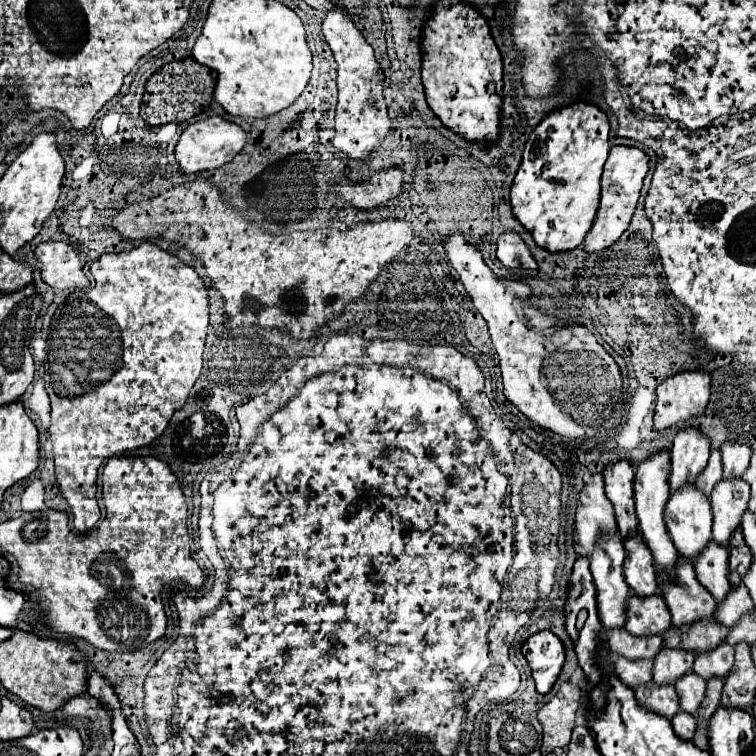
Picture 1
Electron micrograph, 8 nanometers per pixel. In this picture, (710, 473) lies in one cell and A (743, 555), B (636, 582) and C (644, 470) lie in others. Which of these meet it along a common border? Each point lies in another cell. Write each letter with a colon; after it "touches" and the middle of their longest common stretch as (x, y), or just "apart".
A: apart
B: apart
C: apart

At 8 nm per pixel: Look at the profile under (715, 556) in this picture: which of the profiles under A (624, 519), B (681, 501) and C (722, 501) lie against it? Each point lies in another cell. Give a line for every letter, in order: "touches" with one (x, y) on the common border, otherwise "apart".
A: apart
B: touches (702, 551)
C: touches (718, 543)

